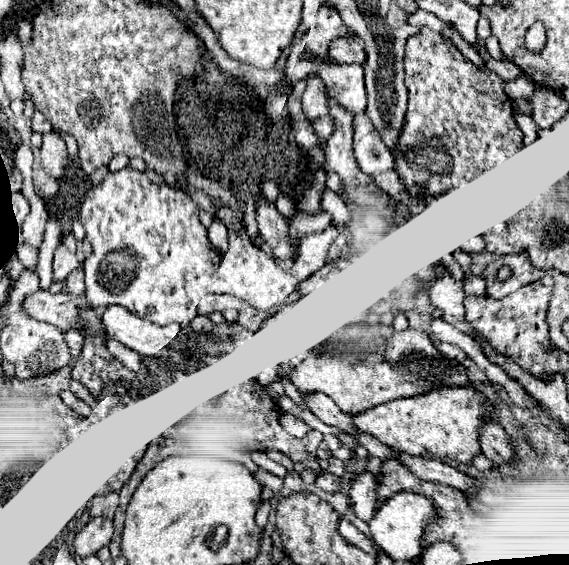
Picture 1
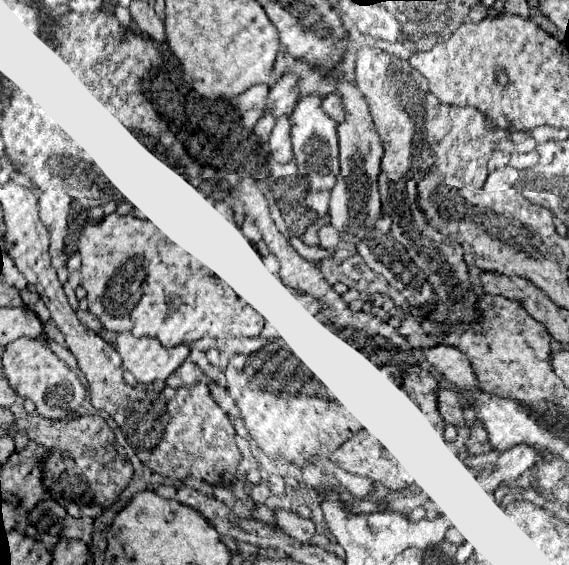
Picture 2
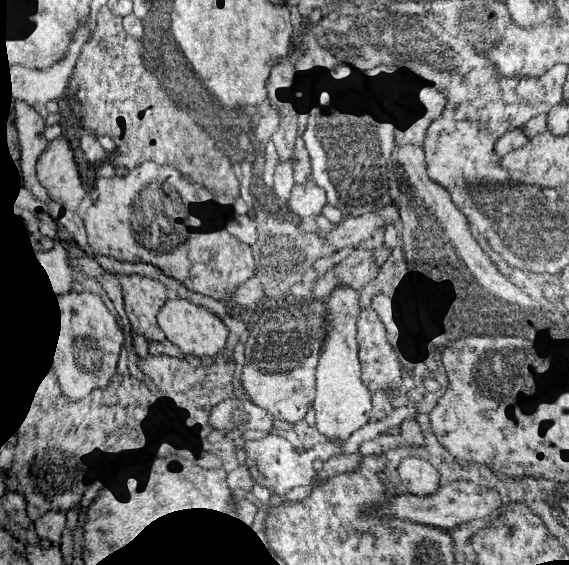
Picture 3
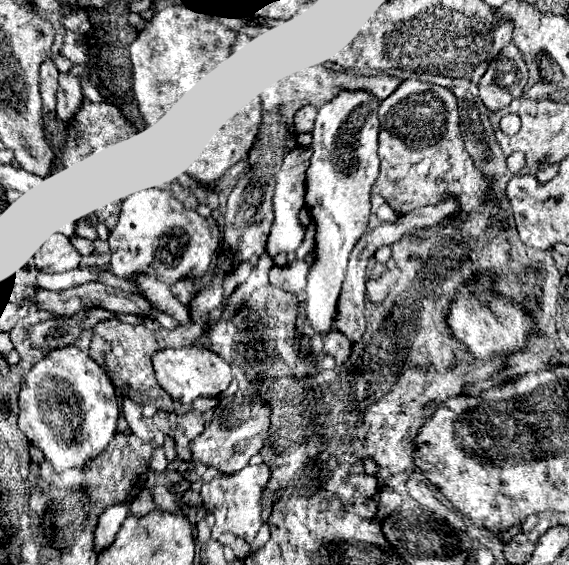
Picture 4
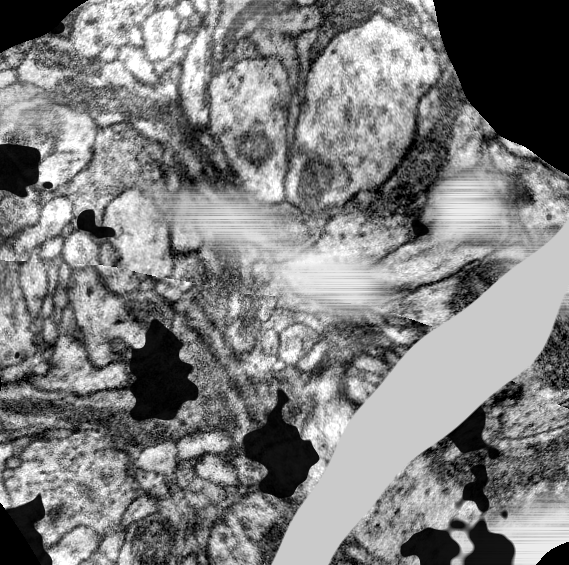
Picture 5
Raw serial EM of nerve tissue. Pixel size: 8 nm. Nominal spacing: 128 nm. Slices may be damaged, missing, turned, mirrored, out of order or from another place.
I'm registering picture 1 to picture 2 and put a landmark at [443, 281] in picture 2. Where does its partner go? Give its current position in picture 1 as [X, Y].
[470, 278]

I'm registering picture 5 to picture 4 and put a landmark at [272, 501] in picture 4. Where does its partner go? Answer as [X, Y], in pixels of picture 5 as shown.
[102, 417]

